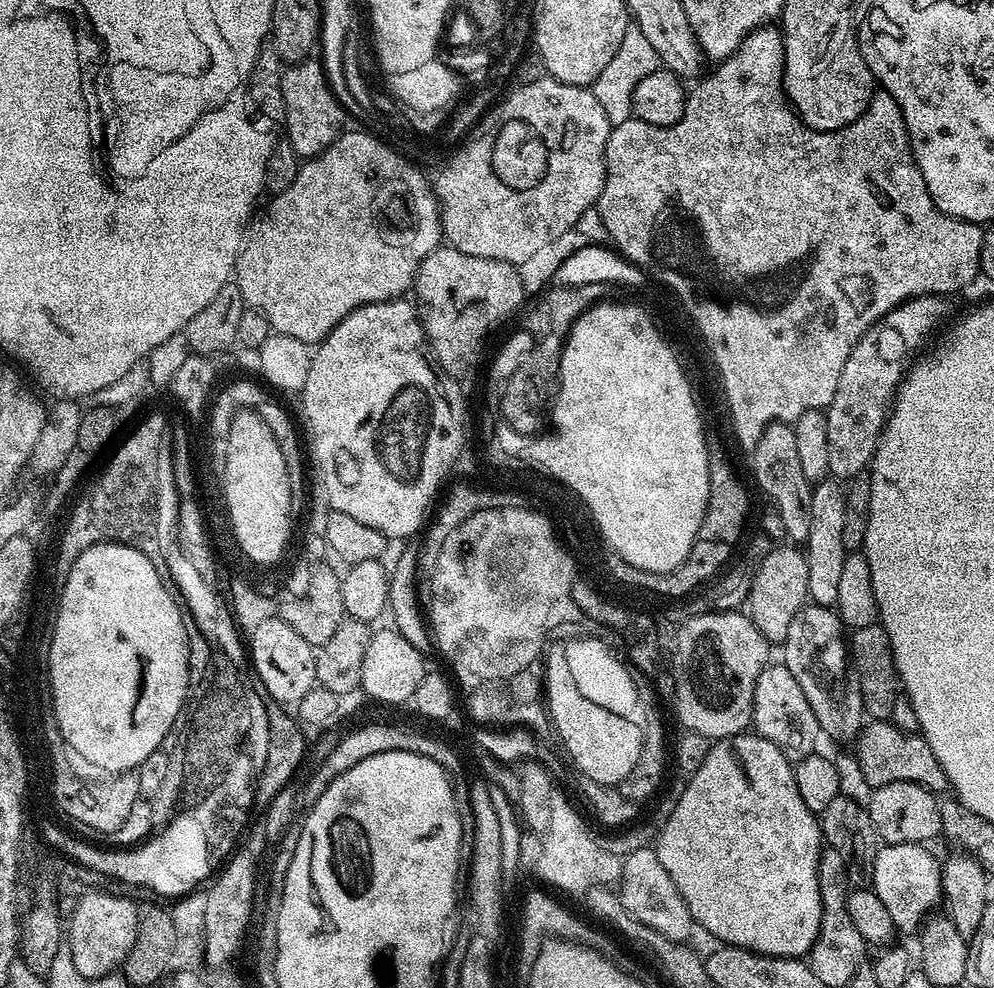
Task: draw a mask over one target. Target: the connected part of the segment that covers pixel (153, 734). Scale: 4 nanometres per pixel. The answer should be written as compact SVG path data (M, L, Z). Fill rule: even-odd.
M95 544L84 551L75 562L65 580L64 587L58 596L55 628L52 644L49 646L48 683L51 684L51 706L56 713L57 726L60 727L64 743L76 751L84 760L89 760L96 768L108 774L131 773L139 769L143 760L148 760L156 752L160 741L168 736L172 727L177 727L181 719L186 701L190 696L188 682L188 647L186 646L186 630L182 630L182 614L178 614L178 606L174 606L174 598L170 598L168 585L158 578L158 570L150 566L150 558L138 550L125 544Z

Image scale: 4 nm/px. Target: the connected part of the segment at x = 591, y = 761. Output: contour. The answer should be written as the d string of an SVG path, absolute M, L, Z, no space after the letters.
M549 647L544 662L544 682L546 689L546 707L551 727L560 735L564 748L576 768L593 784L616 786L622 782L634 767L634 762L642 747L643 734L639 726L630 722L628 717L611 713L603 709L578 690L567 665L563 647Z

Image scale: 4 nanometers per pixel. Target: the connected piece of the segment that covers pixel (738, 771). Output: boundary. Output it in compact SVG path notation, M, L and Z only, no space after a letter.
M755 734L729 736L727 740L715 741L706 754L706 762L698 766L696 772L687 777L688 785L680 792L668 821L663 821L660 835L654 841L654 851L658 862L666 869L666 874L678 886L678 894L686 902L693 921L700 924L721 945L732 944L736 948L745 948L758 956L783 956L785 958L804 958L814 946L820 933L822 922L822 898L818 886L818 862L822 847L821 821L817 813L811 812L798 794L798 782L794 782L794 764L774 742Z

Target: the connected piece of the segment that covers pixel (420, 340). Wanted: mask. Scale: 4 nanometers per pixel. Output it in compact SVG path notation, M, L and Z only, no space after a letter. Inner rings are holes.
M408 298L383 300L346 314L311 353L309 374L298 398L309 432L306 444L312 447L312 460L332 503L331 511L350 514L388 539L415 537L415 532L425 527L428 507L444 484L441 473L462 439L460 396L429 367L428 346L415 303Z

